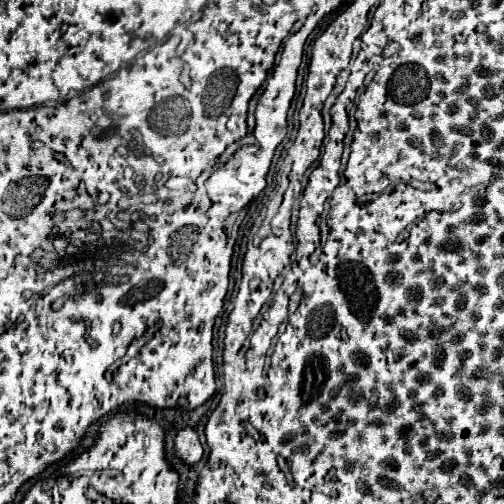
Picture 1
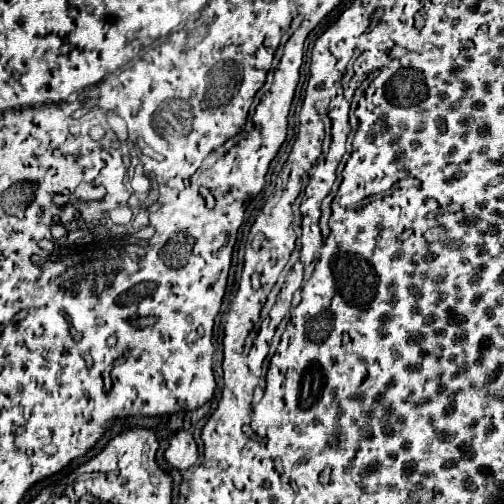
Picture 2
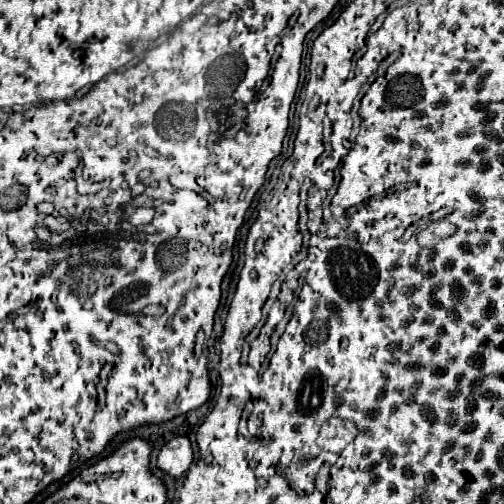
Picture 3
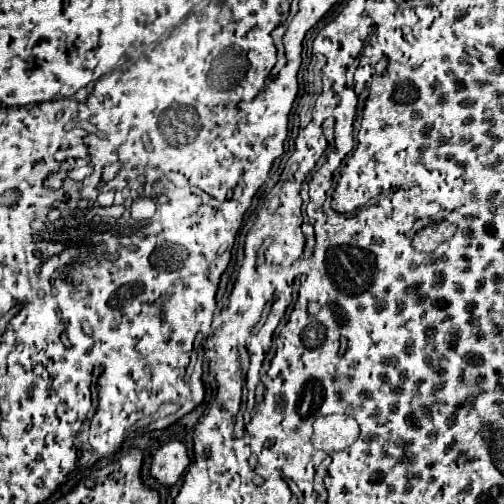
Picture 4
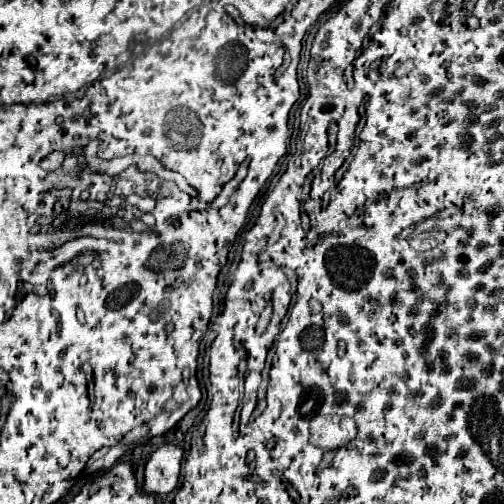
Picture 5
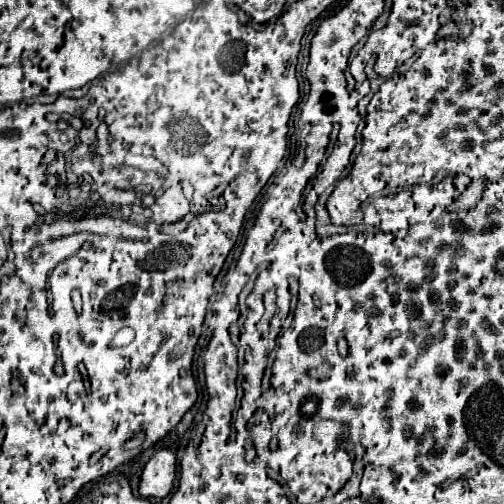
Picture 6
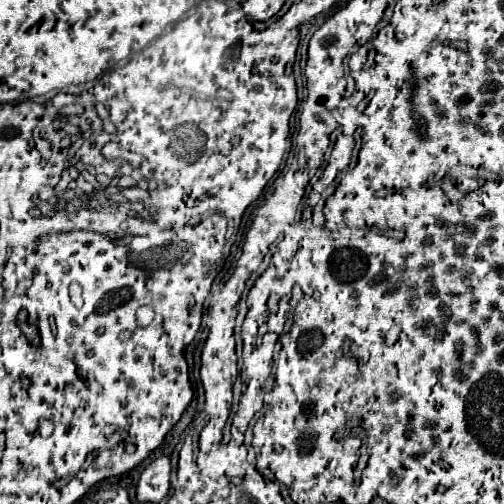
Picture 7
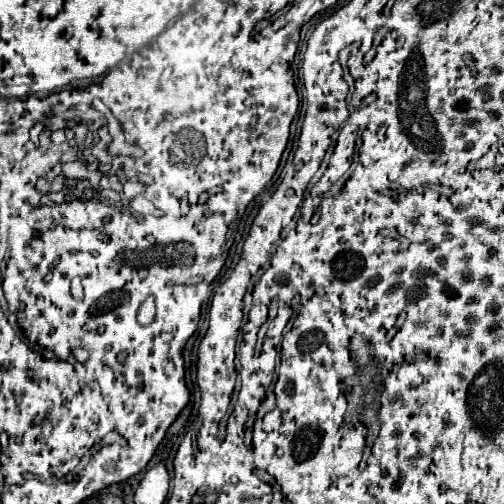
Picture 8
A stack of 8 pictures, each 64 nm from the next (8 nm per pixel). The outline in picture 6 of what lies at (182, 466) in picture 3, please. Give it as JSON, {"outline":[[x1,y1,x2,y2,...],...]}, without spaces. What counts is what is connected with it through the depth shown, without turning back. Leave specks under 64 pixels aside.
{"outline":[[160,450,144,466,138,492,142,498,164,498,170,494,174,478,176,478,176,454,172,450]]}

